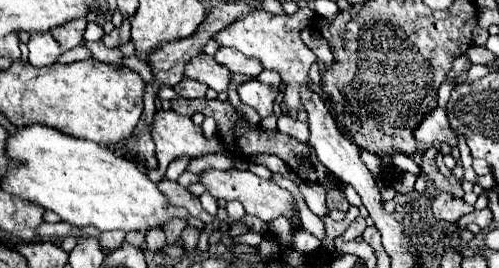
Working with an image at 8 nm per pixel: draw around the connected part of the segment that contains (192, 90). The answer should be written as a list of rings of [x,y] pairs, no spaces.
[[[183,80],[183,82],[179,82],[177,86],[173,86],[173,90],[175,90],[181,98],[193,100],[193,98],[203,98],[203,96],[205,96],[207,84],[197,82],[197,80]]]

